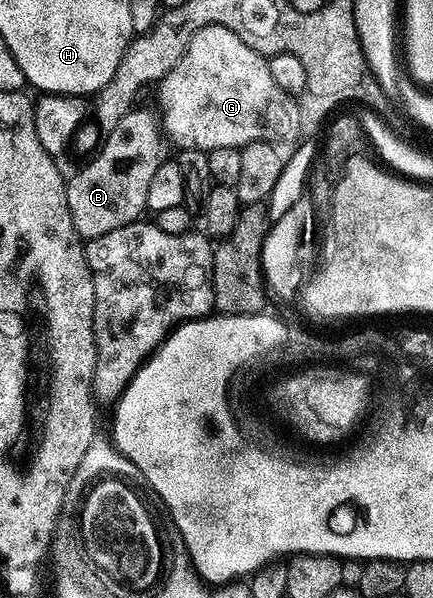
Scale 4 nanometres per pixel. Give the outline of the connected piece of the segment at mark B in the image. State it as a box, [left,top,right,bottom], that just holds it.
[67,106,169,241]

